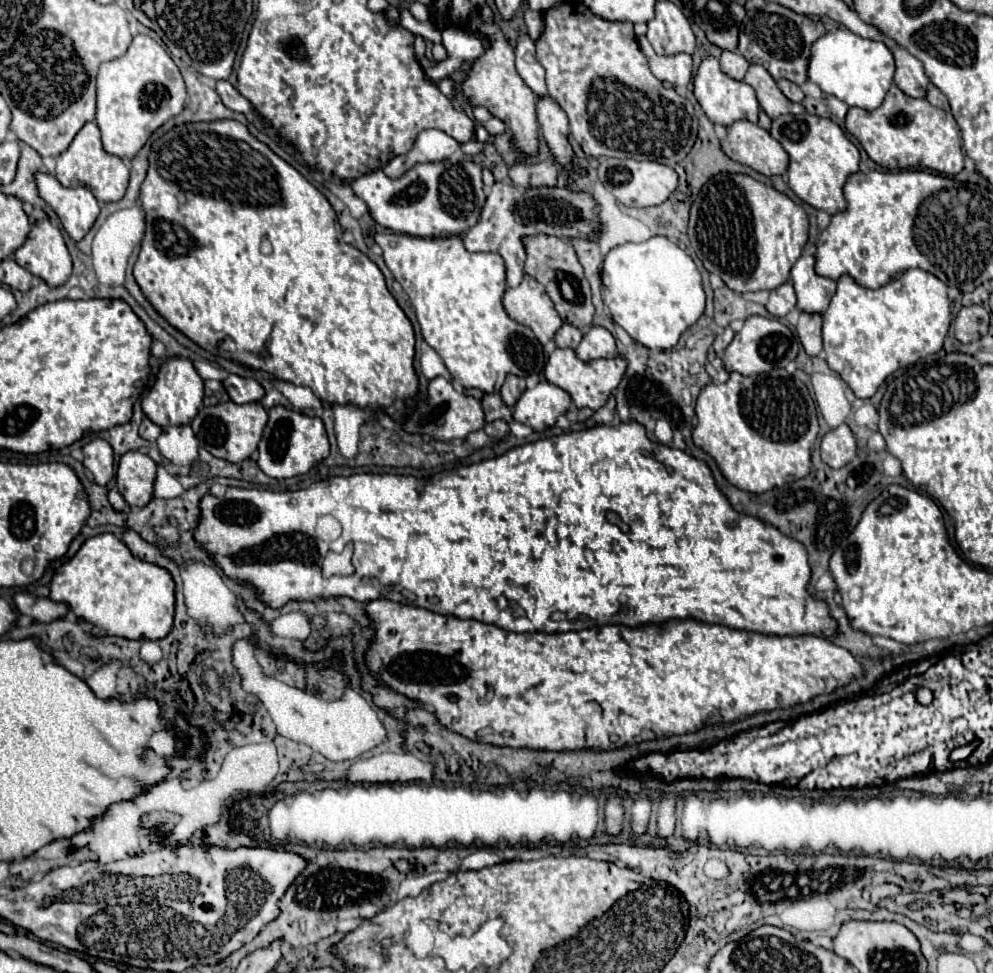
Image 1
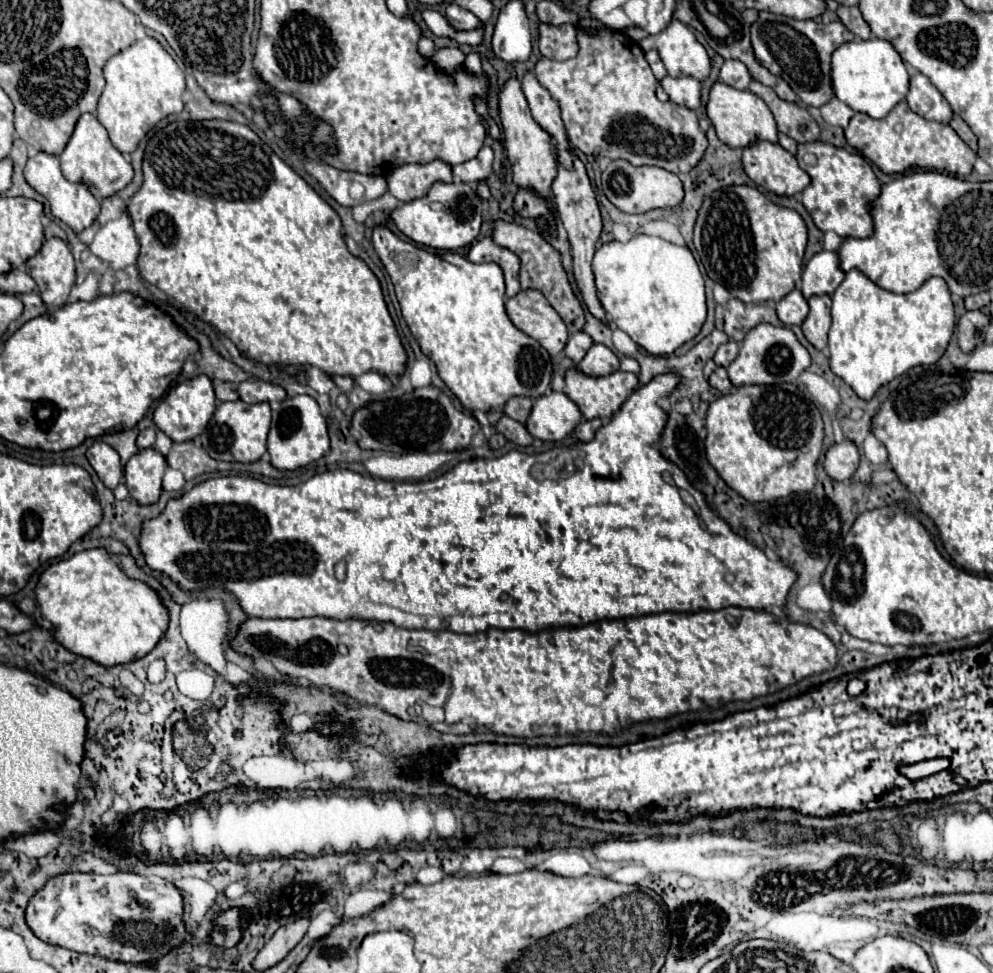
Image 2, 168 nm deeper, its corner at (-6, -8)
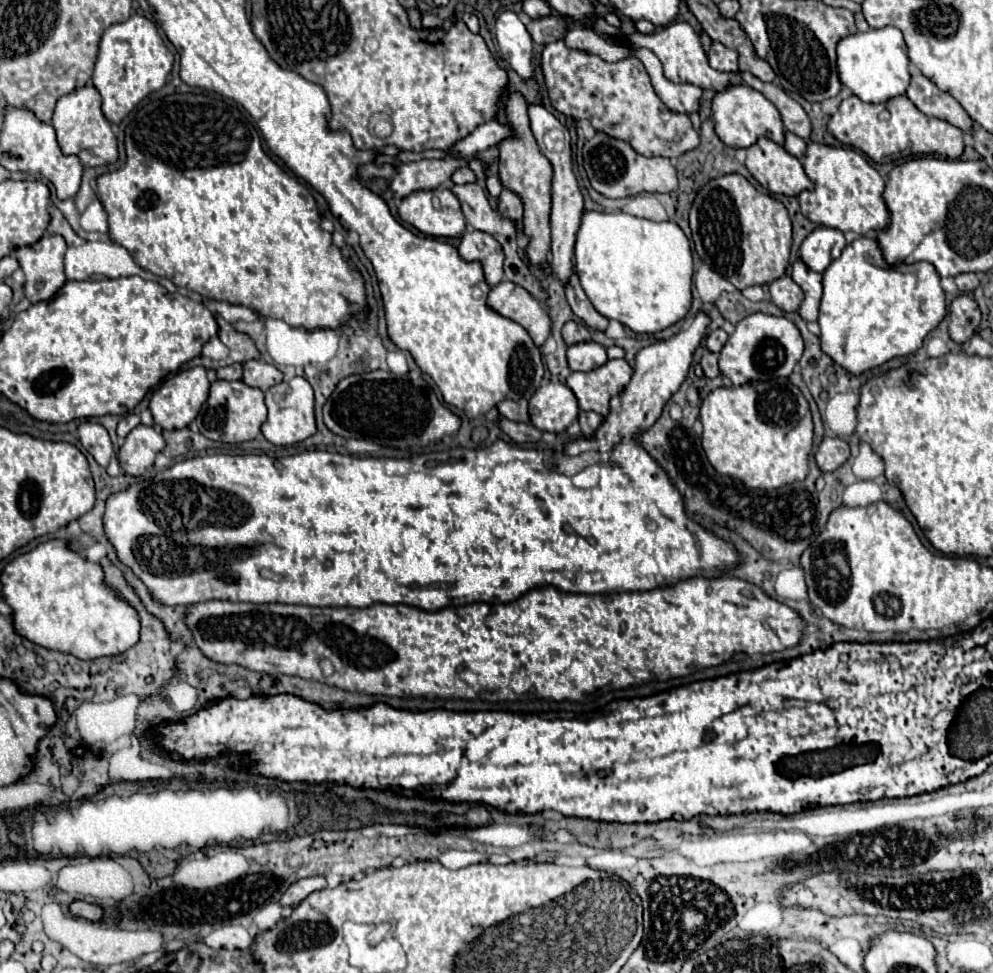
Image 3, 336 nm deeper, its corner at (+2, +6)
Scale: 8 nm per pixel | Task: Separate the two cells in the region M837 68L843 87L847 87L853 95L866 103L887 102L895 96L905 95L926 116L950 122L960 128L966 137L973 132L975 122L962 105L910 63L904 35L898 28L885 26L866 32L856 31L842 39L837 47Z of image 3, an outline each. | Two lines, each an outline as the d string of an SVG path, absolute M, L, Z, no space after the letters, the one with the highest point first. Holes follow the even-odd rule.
M893 26L856 31L842 39L837 47L837 68L843 87L866 103L887 102L895 96L906 95L911 79L911 65L904 35Z
M914 64L909 65L909 70L911 79L905 96L908 96L916 108L926 116L950 122L960 128L966 137L971 136L975 122L962 105L928 80Z

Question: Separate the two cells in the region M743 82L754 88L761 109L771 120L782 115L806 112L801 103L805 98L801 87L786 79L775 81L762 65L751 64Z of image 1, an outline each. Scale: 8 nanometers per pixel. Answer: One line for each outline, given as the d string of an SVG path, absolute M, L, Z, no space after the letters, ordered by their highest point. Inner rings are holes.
M751 64L743 82L754 88L761 109L771 120L782 115L799 115L806 112L802 103L792 102L782 94L777 81L762 65Z
M781 79L777 80L778 89L782 91L782 94L792 102L801 103L805 98L805 93L802 92L801 87L790 80Z

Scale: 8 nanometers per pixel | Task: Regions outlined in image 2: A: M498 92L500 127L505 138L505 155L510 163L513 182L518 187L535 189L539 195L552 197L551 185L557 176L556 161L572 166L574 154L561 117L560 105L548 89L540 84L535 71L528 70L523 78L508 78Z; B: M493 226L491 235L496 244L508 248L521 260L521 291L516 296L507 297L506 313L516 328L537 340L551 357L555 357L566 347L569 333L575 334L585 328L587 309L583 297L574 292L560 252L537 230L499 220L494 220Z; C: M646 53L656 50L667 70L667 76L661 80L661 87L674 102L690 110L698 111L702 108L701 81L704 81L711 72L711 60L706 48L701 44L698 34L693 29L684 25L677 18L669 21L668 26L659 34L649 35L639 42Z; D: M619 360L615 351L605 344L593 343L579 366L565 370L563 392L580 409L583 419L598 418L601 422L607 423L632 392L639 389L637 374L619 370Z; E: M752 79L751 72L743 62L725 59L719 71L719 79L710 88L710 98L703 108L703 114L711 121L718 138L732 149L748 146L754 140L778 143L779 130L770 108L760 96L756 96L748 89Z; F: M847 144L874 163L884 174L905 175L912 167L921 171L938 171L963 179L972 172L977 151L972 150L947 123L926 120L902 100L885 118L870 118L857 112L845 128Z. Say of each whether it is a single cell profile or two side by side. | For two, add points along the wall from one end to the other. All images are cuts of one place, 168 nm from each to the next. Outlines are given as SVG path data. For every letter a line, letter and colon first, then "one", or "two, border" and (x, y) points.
A: two, border (521, 81), (520, 87), (527, 101), (530, 113), (546, 129), (556, 157)
B: two, border (521, 290), (529, 287), (537, 289), (559, 315), (568, 333)
C: two, border (667, 75), (692, 75), (700, 81)
D: two, border (576, 367), (588, 375), (606, 375), (618, 369)
E: two, border (719, 79), (738, 89), (747, 89)
F: one

